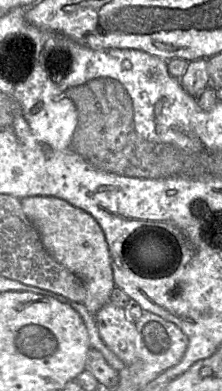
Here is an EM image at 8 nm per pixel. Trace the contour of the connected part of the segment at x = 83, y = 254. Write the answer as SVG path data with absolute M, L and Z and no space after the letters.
M32 196L21 199L21 203L25 215L38 231L47 252L83 281L86 286L86 298L83 303L88 311L95 315L110 302L110 295L115 287L109 247L100 225L89 213L60 198Z

